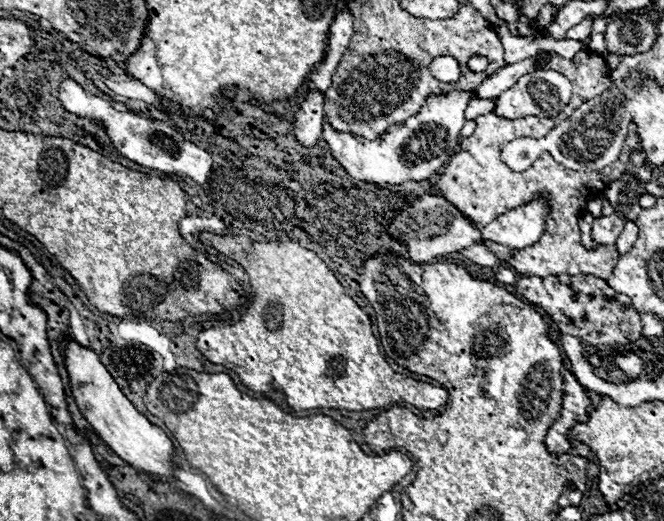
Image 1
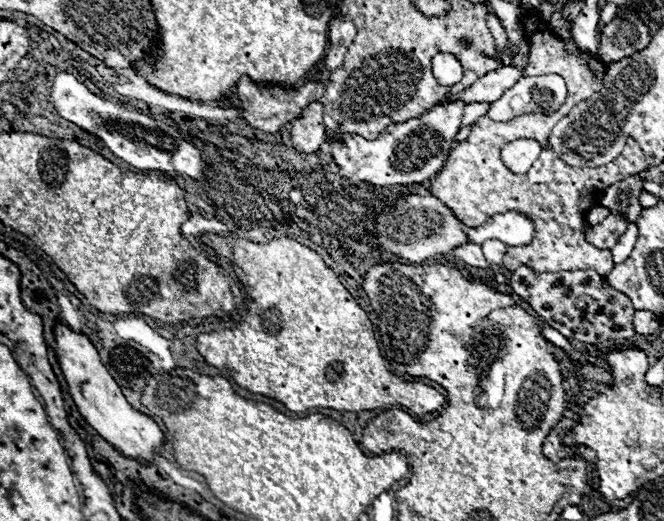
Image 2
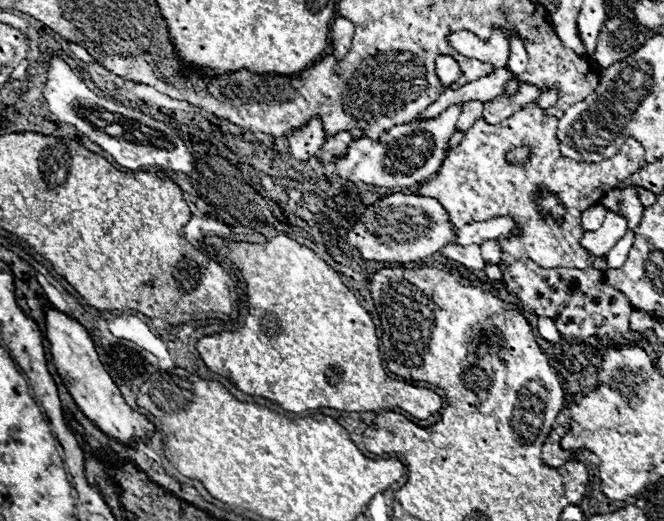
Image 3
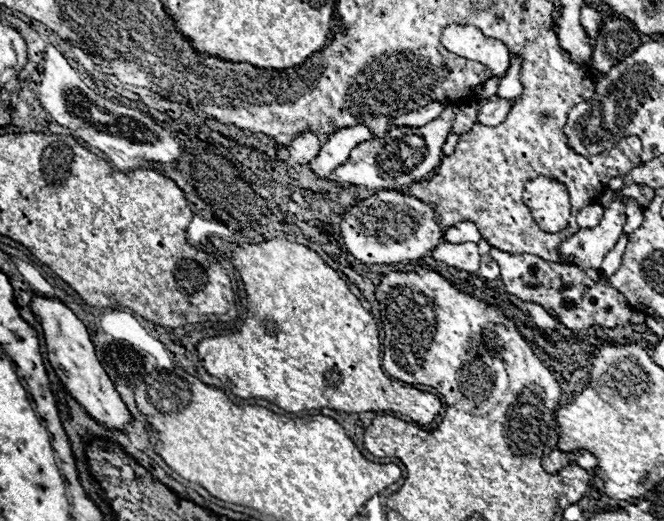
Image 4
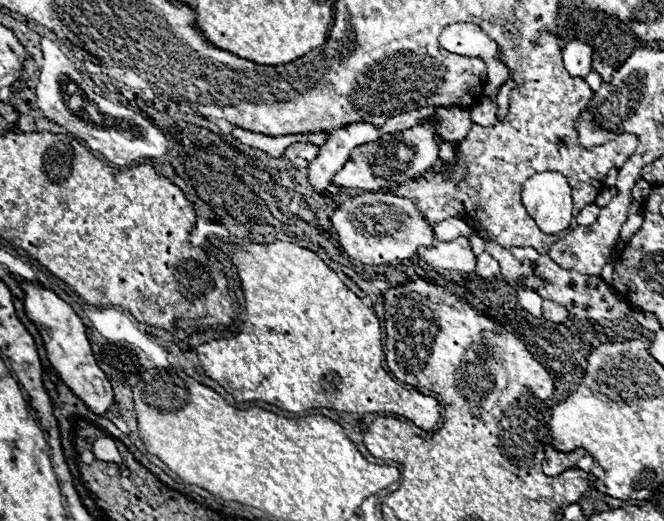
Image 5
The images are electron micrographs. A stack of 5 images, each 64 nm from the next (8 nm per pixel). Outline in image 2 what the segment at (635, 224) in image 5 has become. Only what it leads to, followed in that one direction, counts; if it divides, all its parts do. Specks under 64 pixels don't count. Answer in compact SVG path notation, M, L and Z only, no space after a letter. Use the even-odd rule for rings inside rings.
M634 174L606 188L600 204L606 206L614 214L622 214L628 222L636 222L642 212L642 206L638 202L638 196L642 190L644 190L642 176Z

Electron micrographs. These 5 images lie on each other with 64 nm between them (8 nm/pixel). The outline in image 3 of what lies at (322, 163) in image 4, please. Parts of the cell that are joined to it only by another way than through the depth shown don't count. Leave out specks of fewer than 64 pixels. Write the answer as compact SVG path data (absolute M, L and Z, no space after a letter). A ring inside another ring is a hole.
M350 130L350 132L344 132L344 134L336 134L336 136L326 138L324 154L320 158L322 160L336 160L336 156L346 154L346 148L348 148L350 140L352 138L360 138L360 136L364 136L362 130Z

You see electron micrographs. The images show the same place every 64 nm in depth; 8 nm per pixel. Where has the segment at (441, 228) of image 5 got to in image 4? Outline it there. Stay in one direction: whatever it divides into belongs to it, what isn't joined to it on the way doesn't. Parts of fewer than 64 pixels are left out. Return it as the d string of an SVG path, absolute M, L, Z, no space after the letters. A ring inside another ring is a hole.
M462 222L462 224L456 224L456 226L450 226L446 228L446 240L452 242L452 244L462 244L462 242L478 242L482 236L480 236L480 230L474 222Z

